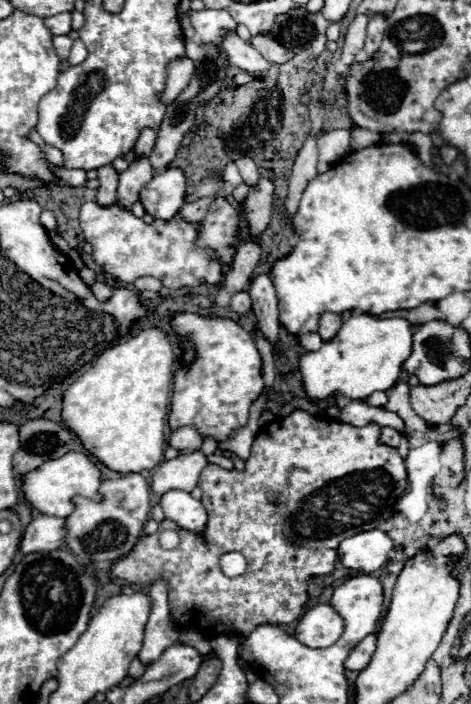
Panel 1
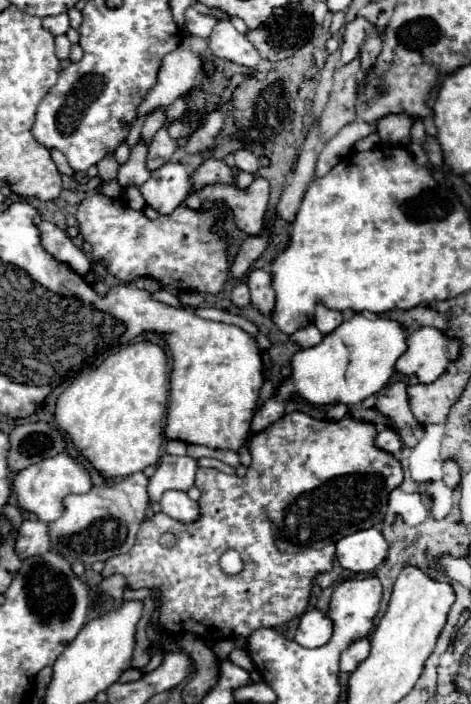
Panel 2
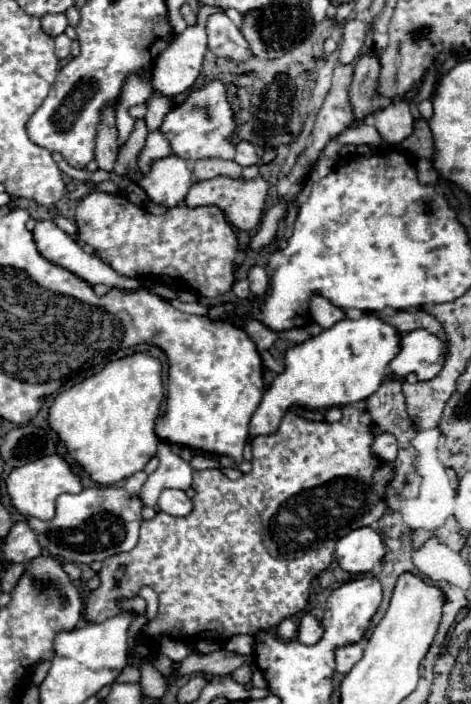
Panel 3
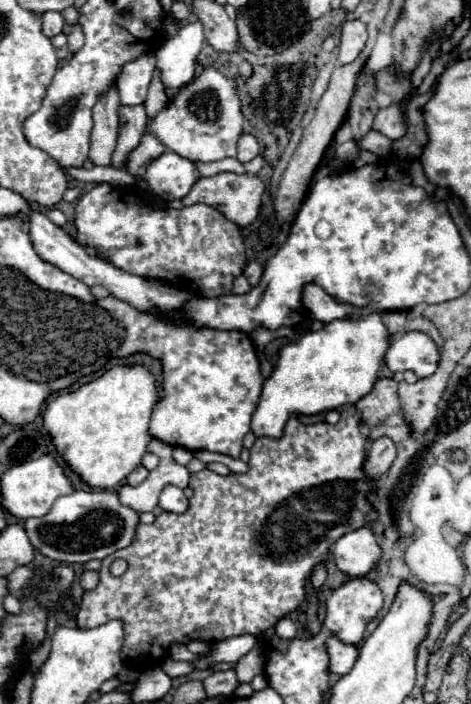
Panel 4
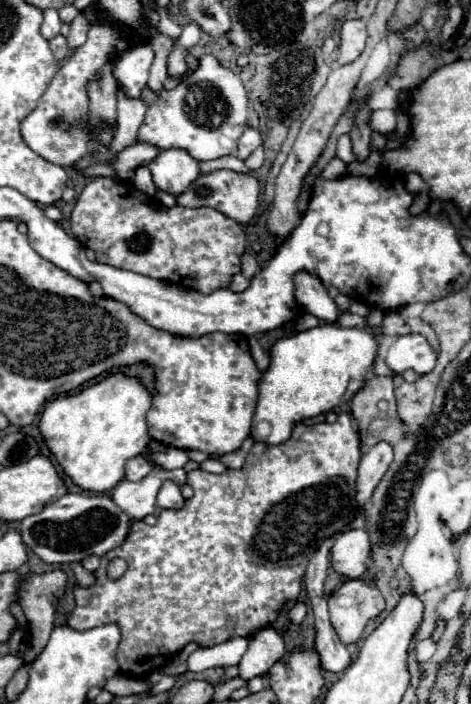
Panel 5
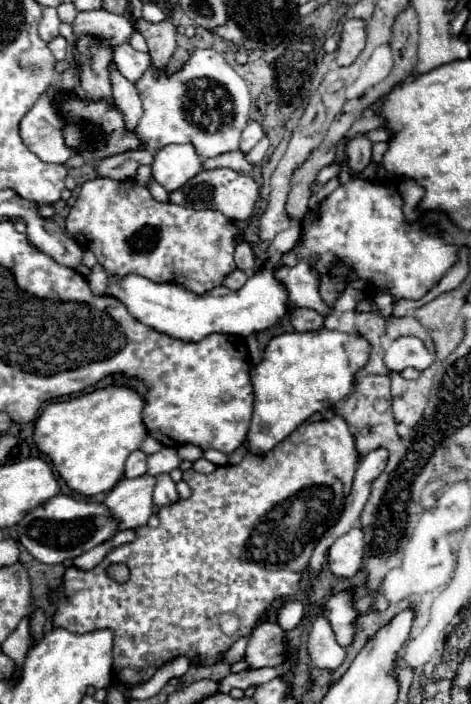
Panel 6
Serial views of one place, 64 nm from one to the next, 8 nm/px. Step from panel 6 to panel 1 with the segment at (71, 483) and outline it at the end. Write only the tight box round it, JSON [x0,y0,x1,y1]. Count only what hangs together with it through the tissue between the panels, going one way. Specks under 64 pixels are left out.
[62,328,176,474]

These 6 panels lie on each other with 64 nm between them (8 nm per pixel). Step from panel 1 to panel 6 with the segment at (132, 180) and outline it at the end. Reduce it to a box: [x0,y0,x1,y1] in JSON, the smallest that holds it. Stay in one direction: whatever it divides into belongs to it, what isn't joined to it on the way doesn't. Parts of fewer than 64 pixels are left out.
[112,62,142,130]

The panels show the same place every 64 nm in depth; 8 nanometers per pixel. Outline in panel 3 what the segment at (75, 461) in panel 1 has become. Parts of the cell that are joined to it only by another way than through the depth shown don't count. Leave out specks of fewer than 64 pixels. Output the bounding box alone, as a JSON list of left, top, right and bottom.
[6,456,82,520]

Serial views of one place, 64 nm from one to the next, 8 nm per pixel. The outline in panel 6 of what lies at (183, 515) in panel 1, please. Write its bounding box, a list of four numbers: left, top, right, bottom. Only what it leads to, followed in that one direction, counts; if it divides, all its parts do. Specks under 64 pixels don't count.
[152,474,178,506]

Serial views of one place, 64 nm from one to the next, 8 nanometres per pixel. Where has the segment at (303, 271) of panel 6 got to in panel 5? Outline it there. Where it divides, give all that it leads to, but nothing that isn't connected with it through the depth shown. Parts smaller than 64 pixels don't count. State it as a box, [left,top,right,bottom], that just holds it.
[294,272,338,322]

